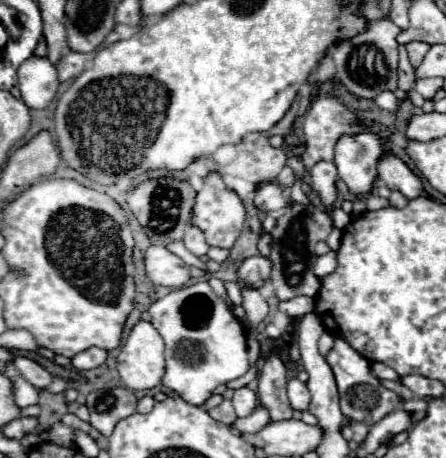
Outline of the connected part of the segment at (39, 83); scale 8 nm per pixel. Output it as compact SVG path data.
M31 56L17 70L21 98L29 108L43 110L57 94L59 78L55 66L47 58Z

